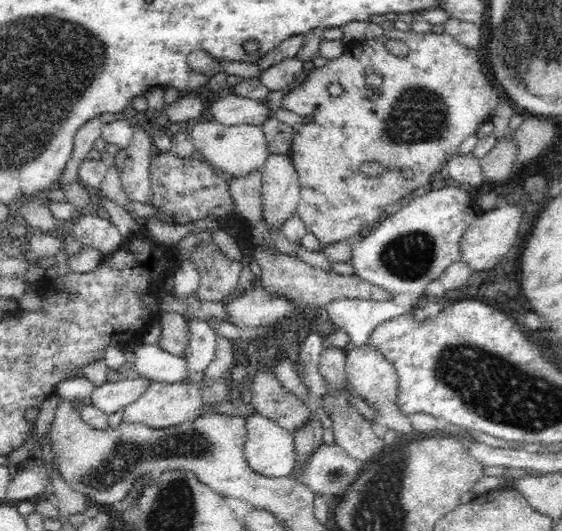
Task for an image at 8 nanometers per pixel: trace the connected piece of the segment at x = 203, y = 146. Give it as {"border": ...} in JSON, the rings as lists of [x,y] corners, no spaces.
{"border":[[[202,117],[197,120],[197,125],[190,133],[190,140],[195,151],[201,156],[201,161],[209,163],[220,172],[230,174],[231,178],[244,178],[255,171],[262,172],[269,157],[267,141],[261,126],[224,127]]]}

